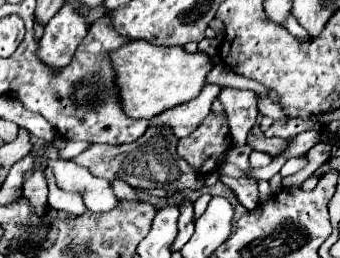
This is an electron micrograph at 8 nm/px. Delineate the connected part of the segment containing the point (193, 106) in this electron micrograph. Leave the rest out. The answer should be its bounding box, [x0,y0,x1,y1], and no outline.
[149,85,221,139]

